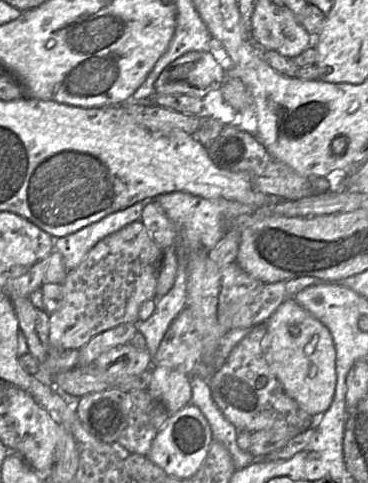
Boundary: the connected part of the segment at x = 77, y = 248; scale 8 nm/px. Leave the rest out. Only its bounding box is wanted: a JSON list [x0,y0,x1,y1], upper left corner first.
[54,199,151,270]

